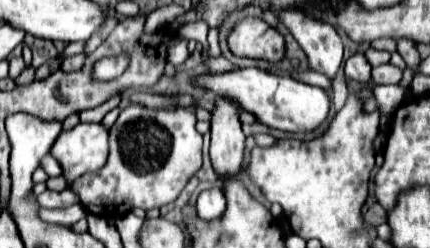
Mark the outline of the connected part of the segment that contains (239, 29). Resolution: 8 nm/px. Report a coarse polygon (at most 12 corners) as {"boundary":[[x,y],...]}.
{"boundary":[[259,16],[239,20],[227,36],[235,56],[277,62],[283,36]]}

